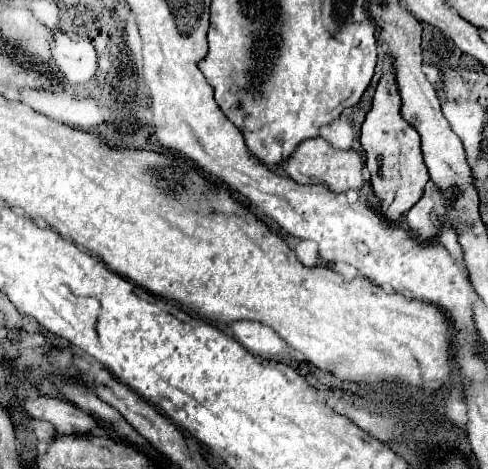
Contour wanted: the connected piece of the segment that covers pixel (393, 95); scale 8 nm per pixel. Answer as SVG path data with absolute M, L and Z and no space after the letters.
M393 71L385 73L377 85L375 97L373 97L373 105L371 111L367 113L363 127L361 127L361 147L365 151L365 167L371 173L371 185L375 189L375 195L381 199L381 209L385 213L385 217L389 221L401 221L403 215L421 199L425 183L429 181L429 173L425 171L425 163L423 163L423 155L419 149L419 133L413 133L413 127L401 117L399 113L401 109L401 97L399 97L399 89L395 83L395 75Z

